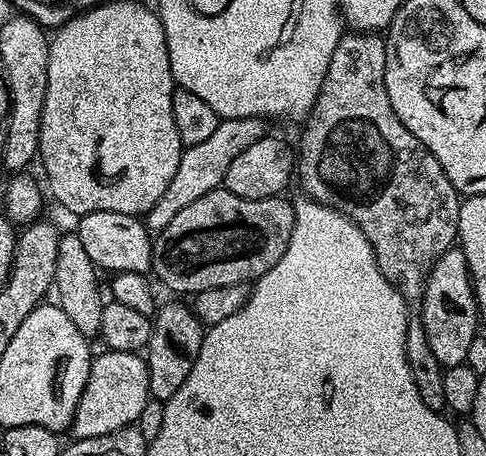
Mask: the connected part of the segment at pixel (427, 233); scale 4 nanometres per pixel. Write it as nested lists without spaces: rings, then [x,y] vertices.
[[[343,32],[341,39],[336,43],[336,51],[332,51],[332,63],[328,63],[328,75],[318,92],[318,98],[314,100],[314,107],[305,118],[304,124],[306,126],[302,129],[302,142],[299,143],[298,149],[296,145],[296,177],[297,180],[298,177],[302,180],[302,189],[306,192],[303,194],[309,200],[318,201],[322,205],[331,205],[333,209],[340,211],[348,219],[352,219],[356,223],[356,227],[360,227],[360,231],[364,231],[364,239],[368,239],[368,243],[376,255],[376,263],[380,267],[384,279],[388,279],[388,283],[392,283],[392,287],[396,287],[396,291],[400,291],[400,295],[406,304],[406,342],[404,343],[404,351],[408,359],[408,367],[412,371],[412,379],[420,391],[420,399],[424,399],[424,403],[428,407],[442,411],[446,409],[444,379],[442,378],[444,370],[442,364],[436,359],[436,355],[432,355],[432,347],[428,343],[428,335],[424,335],[422,300],[424,299],[424,291],[426,290],[426,275],[430,271],[430,266],[433,265],[434,260],[441,253],[449,251],[458,240],[458,224],[460,223],[460,207],[462,206],[462,201],[456,191],[456,187],[452,187],[448,175],[444,175],[444,167],[440,167],[436,155],[432,155],[432,151],[426,149],[424,143],[420,143],[420,139],[416,139],[416,135],[412,135],[412,131],[408,131],[408,127],[404,127],[404,123],[400,123],[396,111],[392,111],[392,102],[388,99],[388,87],[384,83],[385,70],[386,43],[377,32]]]

